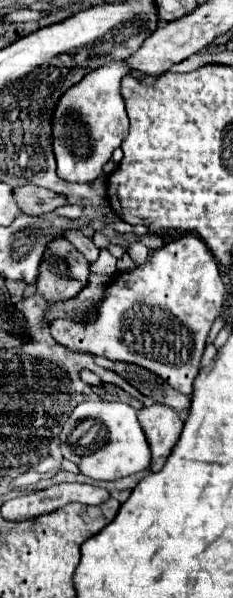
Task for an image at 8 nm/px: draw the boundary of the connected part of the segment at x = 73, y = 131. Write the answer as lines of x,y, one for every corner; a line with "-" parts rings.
110,61
88,73
78,85
70,87
60,97
52,119
52,145
58,163
58,177
64,177
64,181
90,183
104,177
104,165
128,133
128,117
120,95
120,81
126,73
130,73
126,61

